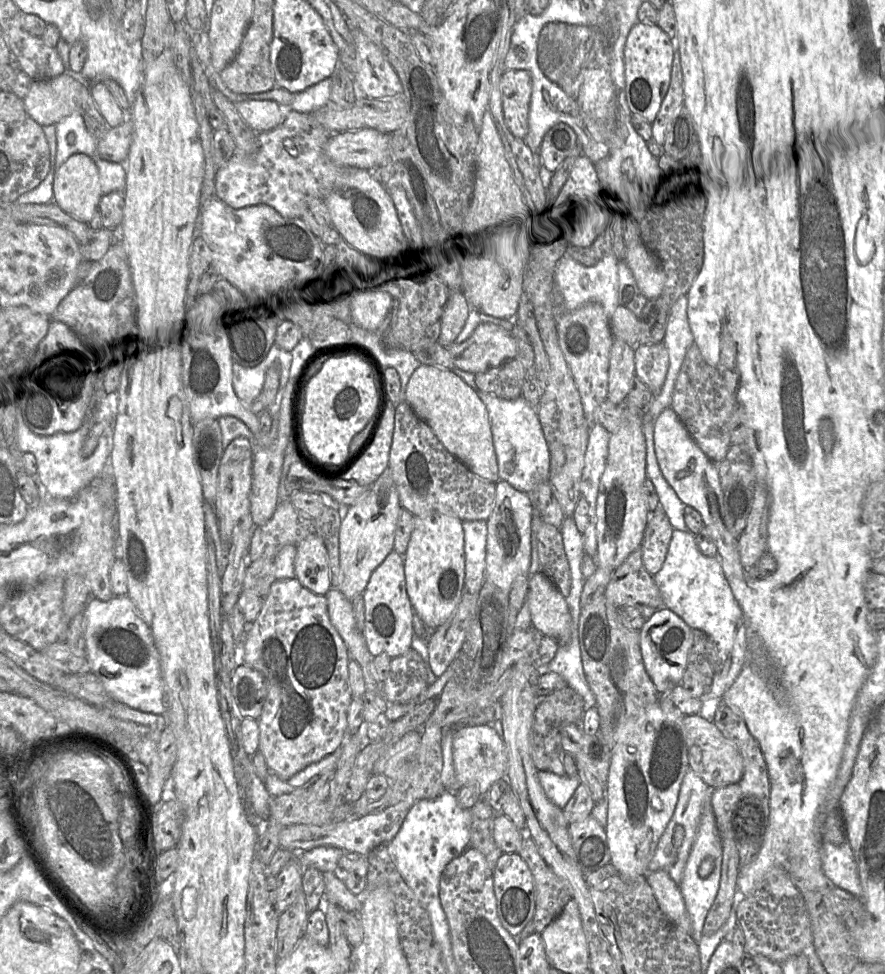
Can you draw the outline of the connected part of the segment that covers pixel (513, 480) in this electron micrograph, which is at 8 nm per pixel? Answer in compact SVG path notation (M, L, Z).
M456 367L451 372L474 390L487 409L497 457L499 479L508 482L514 489L526 494L529 494L540 483L548 481L550 452L538 412L522 396L515 400L505 400L482 392L475 383L476 375L473 373L461 371Z

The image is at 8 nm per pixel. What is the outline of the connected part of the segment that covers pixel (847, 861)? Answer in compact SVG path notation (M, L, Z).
M823 842L821 860L824 874L835 886L855 897L862 897L857 863L848 842L840 845Z

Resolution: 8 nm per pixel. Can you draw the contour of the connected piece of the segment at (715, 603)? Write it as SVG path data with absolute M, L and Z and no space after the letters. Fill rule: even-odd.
M674 529L663 566L653 577L663 607L673 611L692 629L705 632L716 643L721 669L715 673L706 693L707 697L721 699L743 667L748 662L756 662L758 645L748 641L743 611L731 591L719 559L703 555L695 543L695 535Z

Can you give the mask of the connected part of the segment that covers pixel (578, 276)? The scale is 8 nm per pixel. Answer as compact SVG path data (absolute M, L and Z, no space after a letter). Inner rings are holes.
M608 252L593 266L583 266L574 262L570 257L562 257L558 260L554 277L568 312L585 303L595 301L602 305L609 318L611 318L618 306L629 309L639 317L648 301L638 288L628 265L622 258L617 258L613 252Z

